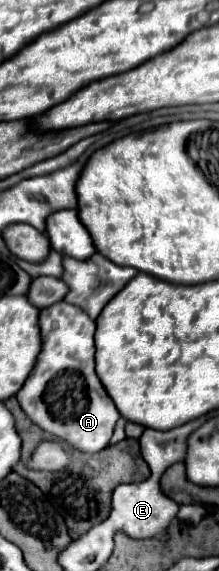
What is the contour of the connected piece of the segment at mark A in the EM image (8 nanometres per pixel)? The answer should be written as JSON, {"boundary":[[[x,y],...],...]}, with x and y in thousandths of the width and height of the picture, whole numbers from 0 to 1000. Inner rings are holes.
{"boundary":[[[274,527],[183,545],[183,576],[201,601],[192,618],[155,653],[137,653],[73,695],[91,713],[183,751],[301,772],[347,790],[475,790],[502,779],[548,723],[429,650],[438,566],[374,541]]]}

